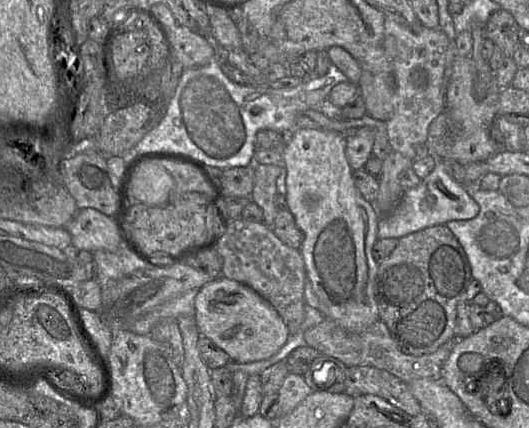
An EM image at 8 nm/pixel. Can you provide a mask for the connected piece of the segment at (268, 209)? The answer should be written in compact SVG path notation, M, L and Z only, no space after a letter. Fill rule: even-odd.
M256 164L254 168L254 185L251 200L262 210L263 223L273 230L277 210L274 204L277 192L276 180L283 166Z

